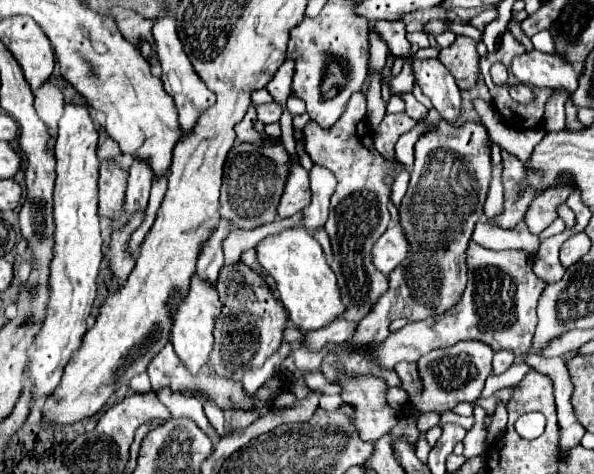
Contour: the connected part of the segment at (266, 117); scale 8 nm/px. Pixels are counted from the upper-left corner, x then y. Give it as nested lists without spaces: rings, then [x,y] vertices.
[[[278,103],[260,105],[260,107],[256,107],[256,111],[258,111],[258,119],[260,119],[264,125],[276,123],[276,121],[280,119],[280,115],[282,115],[282,107],[280,107]]]

